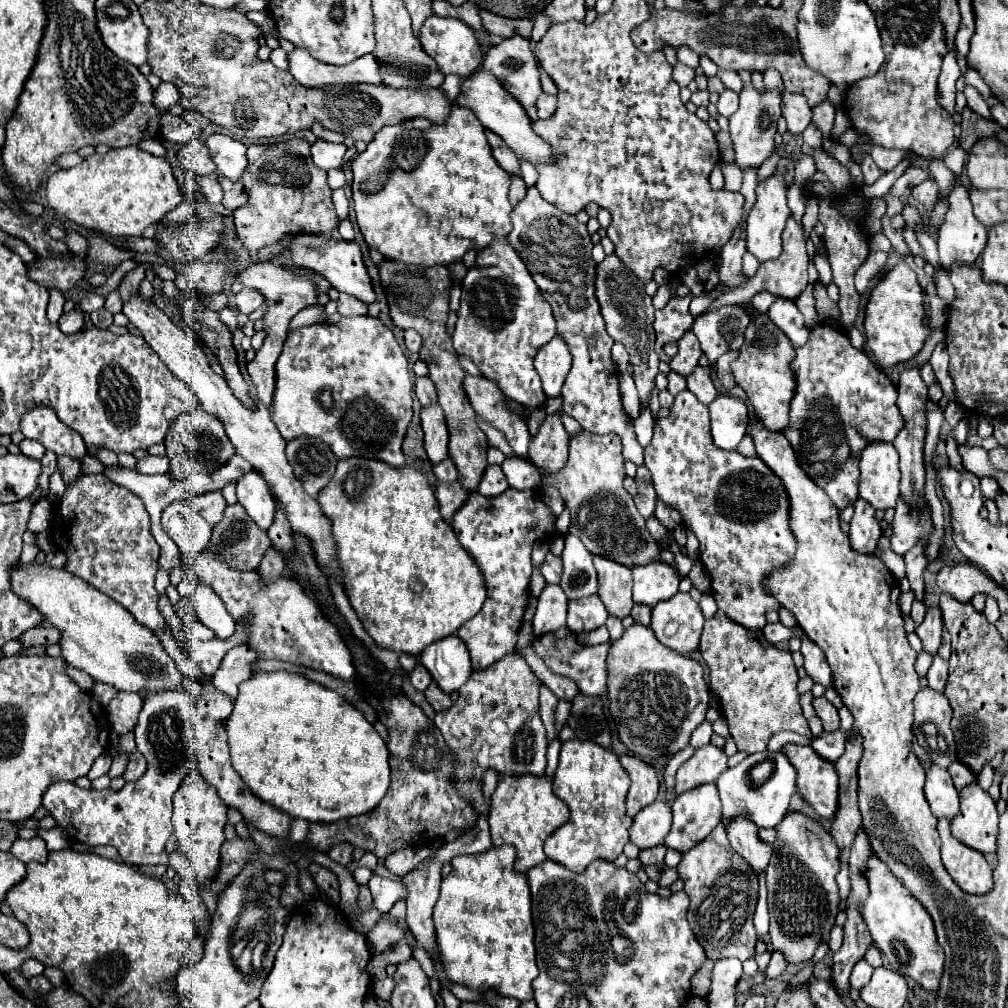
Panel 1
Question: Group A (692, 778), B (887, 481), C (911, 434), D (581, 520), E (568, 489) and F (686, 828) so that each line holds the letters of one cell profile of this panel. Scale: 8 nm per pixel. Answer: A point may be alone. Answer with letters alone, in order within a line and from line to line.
A
B
C
D E
F

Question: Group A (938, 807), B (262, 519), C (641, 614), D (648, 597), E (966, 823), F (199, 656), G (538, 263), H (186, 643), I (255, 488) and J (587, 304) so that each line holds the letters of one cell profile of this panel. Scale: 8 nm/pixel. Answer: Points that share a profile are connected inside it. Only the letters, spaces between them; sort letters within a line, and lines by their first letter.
A
B I
C
D
E
F H
G J

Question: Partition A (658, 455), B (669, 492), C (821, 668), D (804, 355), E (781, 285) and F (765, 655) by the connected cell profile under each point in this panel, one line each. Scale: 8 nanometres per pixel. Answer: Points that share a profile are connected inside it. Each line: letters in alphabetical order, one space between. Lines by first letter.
A B
C
D
E
F

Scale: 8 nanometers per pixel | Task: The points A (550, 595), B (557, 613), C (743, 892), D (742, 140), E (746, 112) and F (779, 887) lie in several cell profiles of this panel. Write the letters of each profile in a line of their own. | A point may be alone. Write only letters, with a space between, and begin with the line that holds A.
A B
C
D E
F

